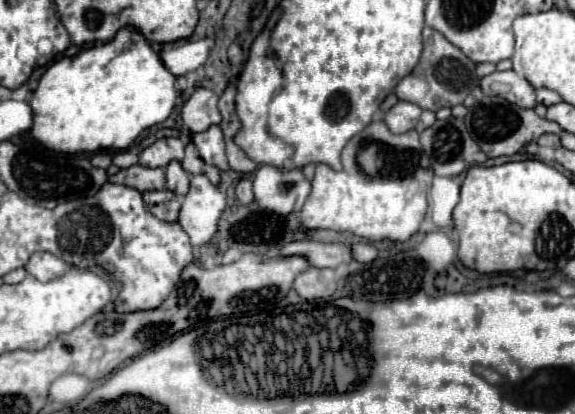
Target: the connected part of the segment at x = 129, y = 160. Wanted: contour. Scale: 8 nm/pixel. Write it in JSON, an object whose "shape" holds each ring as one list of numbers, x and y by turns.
{"shape":[[130,150,116,152,116,154,112,156,112,164,116,164,118,168,130,168,130,166,134,166,136,162,138,162,138,156,136,156,134,152,130,152]]}

